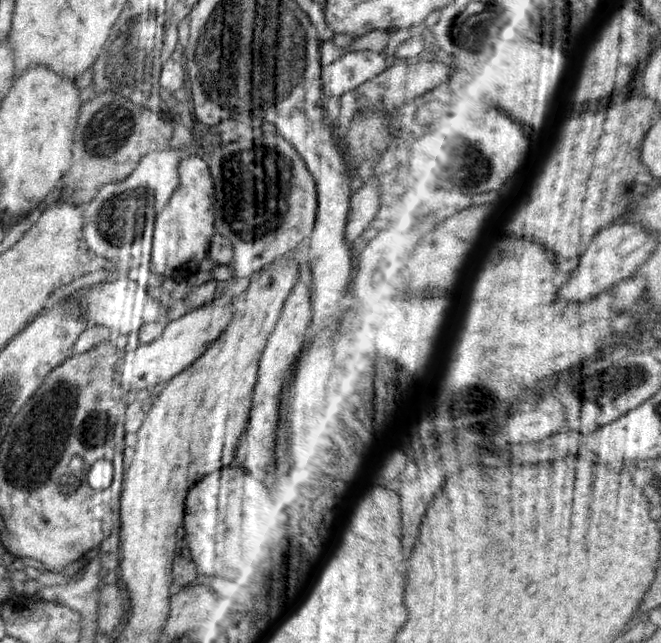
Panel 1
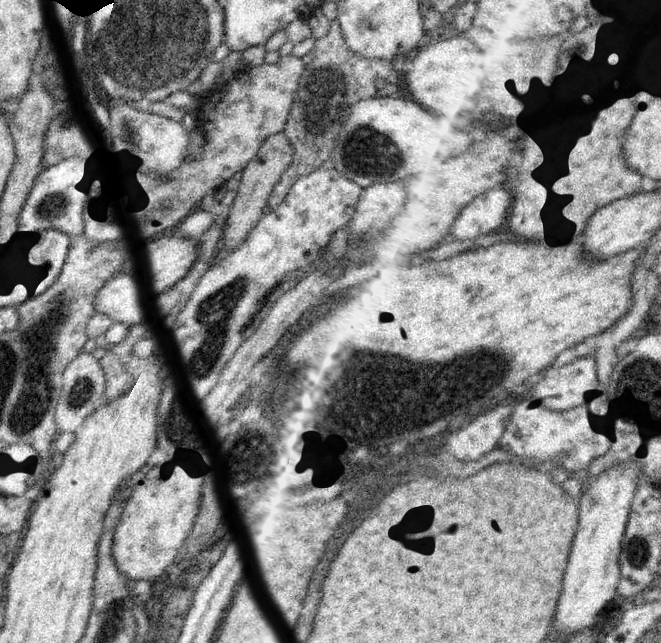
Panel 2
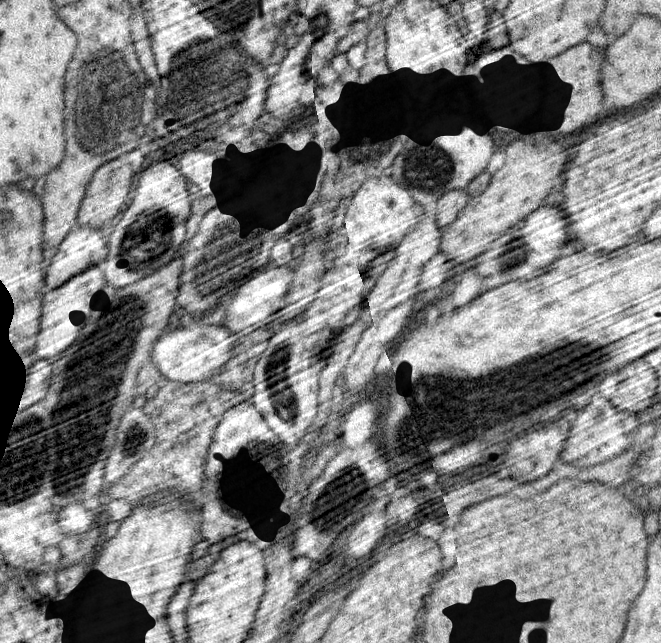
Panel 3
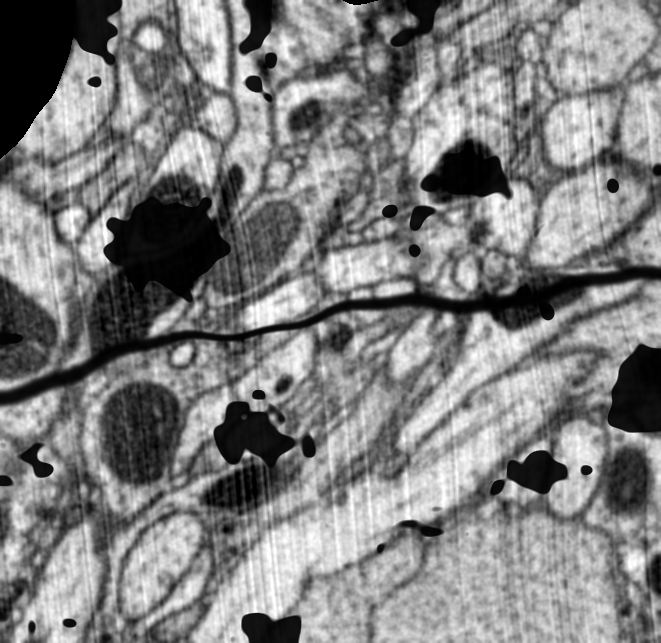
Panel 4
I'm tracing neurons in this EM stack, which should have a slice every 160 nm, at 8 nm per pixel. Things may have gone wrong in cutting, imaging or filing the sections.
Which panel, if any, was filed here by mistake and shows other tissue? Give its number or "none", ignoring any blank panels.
none

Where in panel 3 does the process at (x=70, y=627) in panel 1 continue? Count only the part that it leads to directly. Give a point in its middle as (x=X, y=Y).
(x=25, y=632)

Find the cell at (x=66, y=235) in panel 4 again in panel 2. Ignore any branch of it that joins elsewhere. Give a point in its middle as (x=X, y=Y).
(x=55, y=203)

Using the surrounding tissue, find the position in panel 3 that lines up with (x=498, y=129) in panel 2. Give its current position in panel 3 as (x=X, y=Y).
(x=534, y=147)

